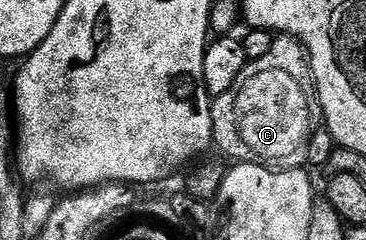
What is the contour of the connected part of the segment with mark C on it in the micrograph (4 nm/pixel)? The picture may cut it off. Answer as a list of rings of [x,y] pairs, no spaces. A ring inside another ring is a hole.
[[[290,36],[276,37],[275,43],[261,56],[261,60],[247,63],[247,67],[237,76],[237,84],[229,88],[220,98],[211,103],[213,116],[214,145],[219,145],[223,154],[228,154],[235,162],[252,162],[258,166],[264,164],[287,164],[295,153],[306,147],[307,139],[317,129],[317,95],[315,79],[311,76],[309,55],[303,49],[303,43]]]

